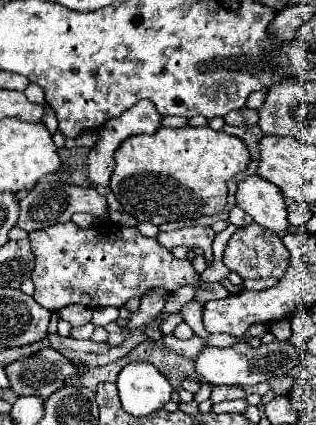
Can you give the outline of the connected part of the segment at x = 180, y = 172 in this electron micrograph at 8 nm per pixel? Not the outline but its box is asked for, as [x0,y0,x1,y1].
[110,126,248,226]

